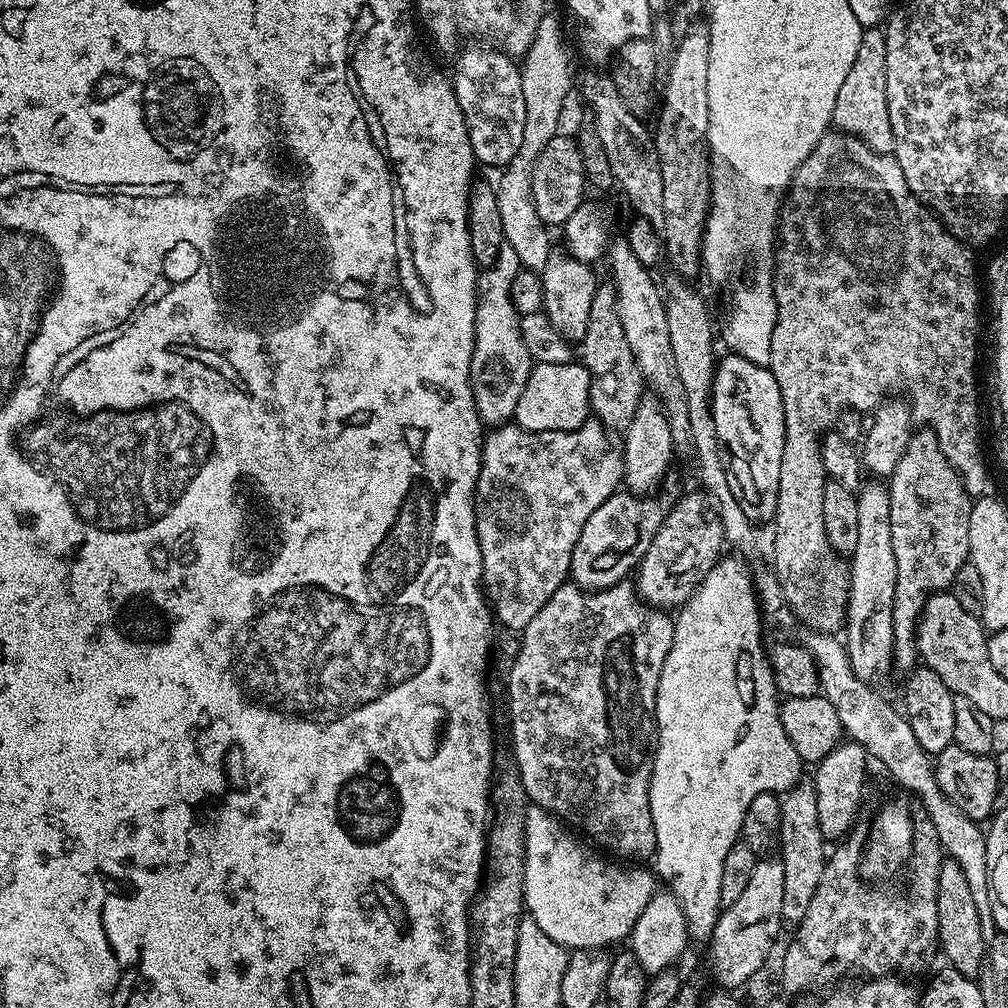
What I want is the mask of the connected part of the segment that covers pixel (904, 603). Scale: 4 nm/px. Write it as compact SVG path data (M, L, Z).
M920 430L908 441L906 450L892 471L890 494L890 538L894 542L896 589L894 590L895 671L907 674L917 667L916 626L920 611L933 592L951 589L958 570L969 563L970 510L973 501L951 462L942 454L936 434Z

